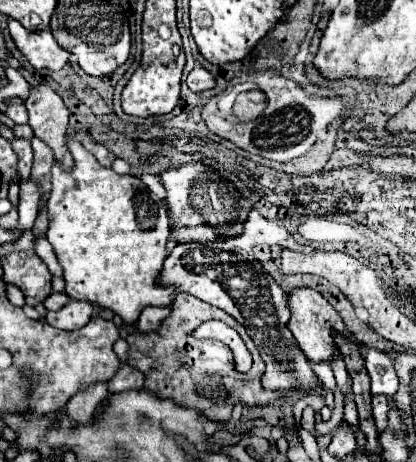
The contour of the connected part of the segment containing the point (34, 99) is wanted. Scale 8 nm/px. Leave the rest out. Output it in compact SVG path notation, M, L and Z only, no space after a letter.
M39 82L37 86L29 86L29 96L23 100L23 104L29 112L29 126L33 128L35 136L55 152L55 158L65 168L71 168L73 158L65 146L69 110L61 96L47 82Z

